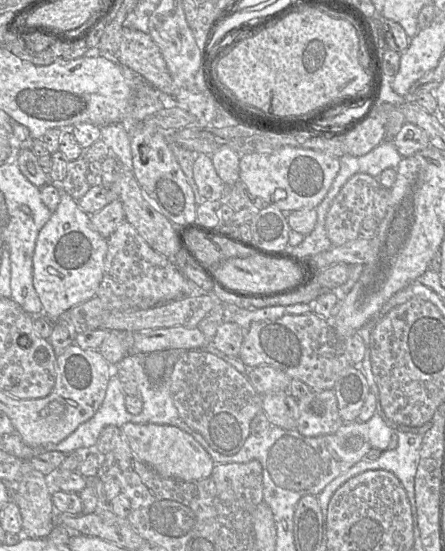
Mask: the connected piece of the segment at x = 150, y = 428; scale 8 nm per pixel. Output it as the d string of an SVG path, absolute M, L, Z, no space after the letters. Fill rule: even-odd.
M126 423L121 427L135 456L165 478L198 481L211 477L215 464L203 447L177 427Z

